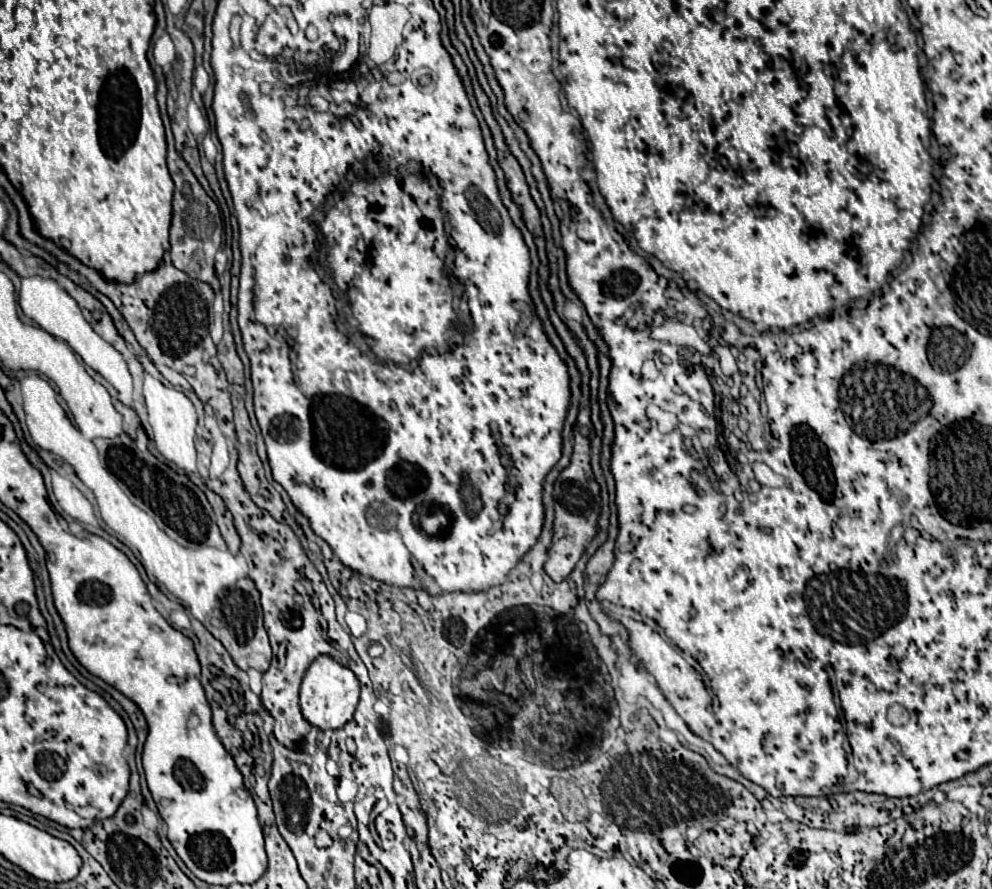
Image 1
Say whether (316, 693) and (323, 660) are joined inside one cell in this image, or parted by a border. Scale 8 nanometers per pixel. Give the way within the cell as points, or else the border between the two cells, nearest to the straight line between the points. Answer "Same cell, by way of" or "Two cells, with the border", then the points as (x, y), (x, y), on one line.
Same cell, by way of (322, 677)

